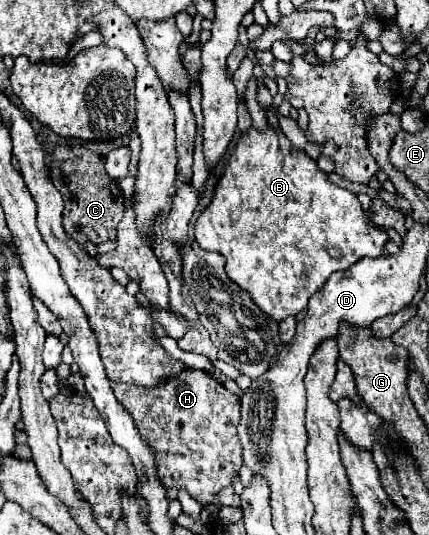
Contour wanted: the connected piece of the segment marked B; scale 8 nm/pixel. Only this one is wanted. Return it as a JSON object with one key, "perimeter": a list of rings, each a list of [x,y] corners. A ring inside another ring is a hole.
{"perimeter":[[[250,127],[248,133],[240,137],[238,145],[234,147],[234,151],[232,151],[232,155],[230,155],[230,159],[228,159],[228,165],[226,165],[226,169],[224,169],[224,175],[220,177],[220,181],[218,181],[218,185],[216,185],[214,199],[212,199],[212,203],[202,211],[202,215],[198,217],[194,231],[196,231],[196,241],[198,241],[198,245],[200,245],[202,249],[206,249],[206,251],[216,251],[216,253],[224,255],[224,257],[226,257],[226,275],[228,275],[230,279],[234,279],[236,285],[238,285],[244,293],[248,293],[250,299],[252,299],[266,315],[270,315],[270,317],[272,317],[274,321],[278,321],[278,323],[280,323],[282,319],[286,319],[288,315],[298,315],[298,313],[302,313],[302,311],[306,309],[306,305],[308,305],[308,299],[326,283],[326,279],[328,279],[334,271],[340,271],[340,267],[350,267],[352,263],[360,261],[360,259],[366,257],[366,255],[368,255],[368,257],[380,257],[380,255],[382,255],[382,249],[384,249],[384,245],[386,245],[386,241],[388,241],[388,235],[386,235],[384,231],[380,231],[378,227],[370,225],[370,223],[364,219],[362,205],[360,205],[360,201],[358,201],[356,195],[352,195],[352,193],[346,191],[346,189],[340,189],[340,187],[336,187],[336,185],[332,185],[332,183],[326,179],[326,173],[316,167],[316,161],[314,161],[314,159],[310,159],[304,151],[296,149],[296,147],[286,139],[284,133],[280,133],[280,131],[276,131],[276,129],[270,129],[270,127],[268,127],[266,131],[262,131],[262,133]]]}

